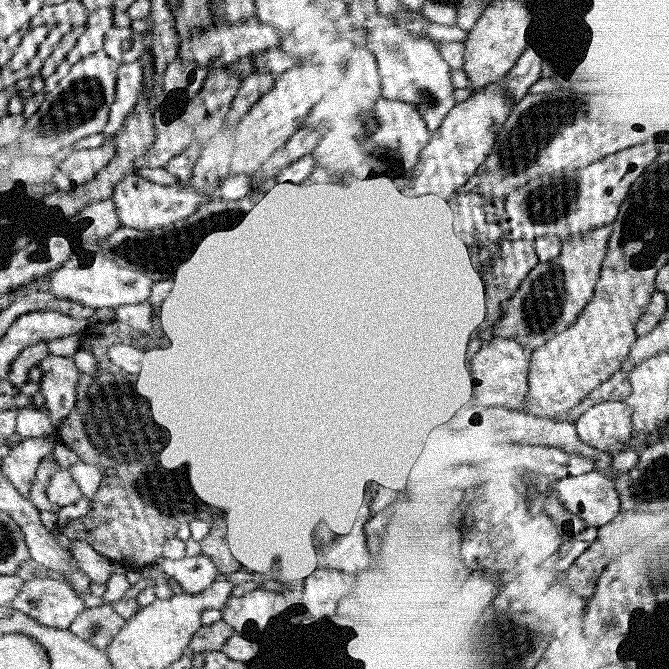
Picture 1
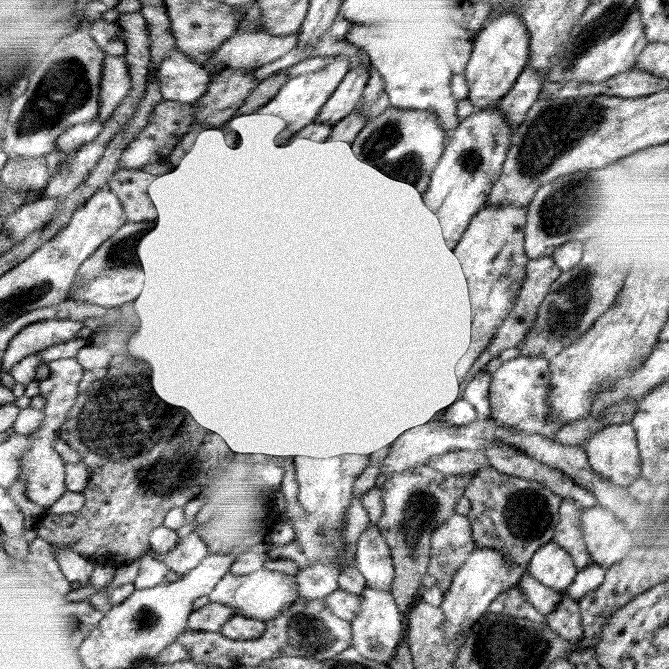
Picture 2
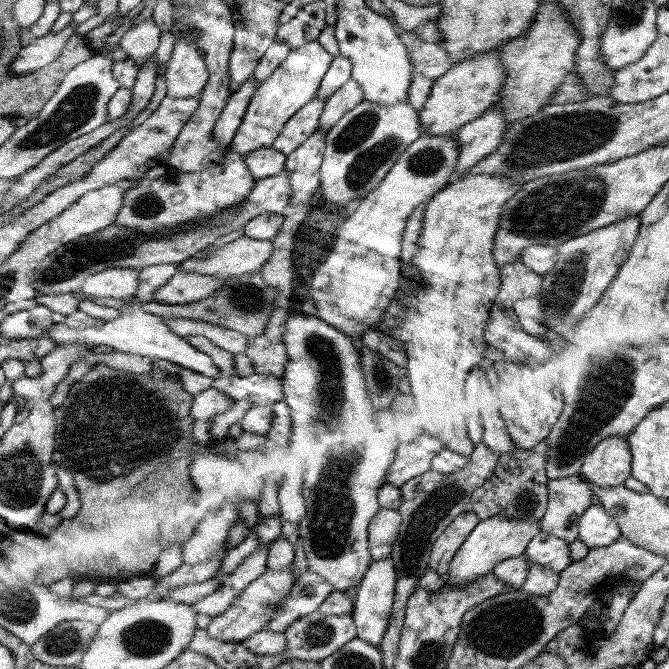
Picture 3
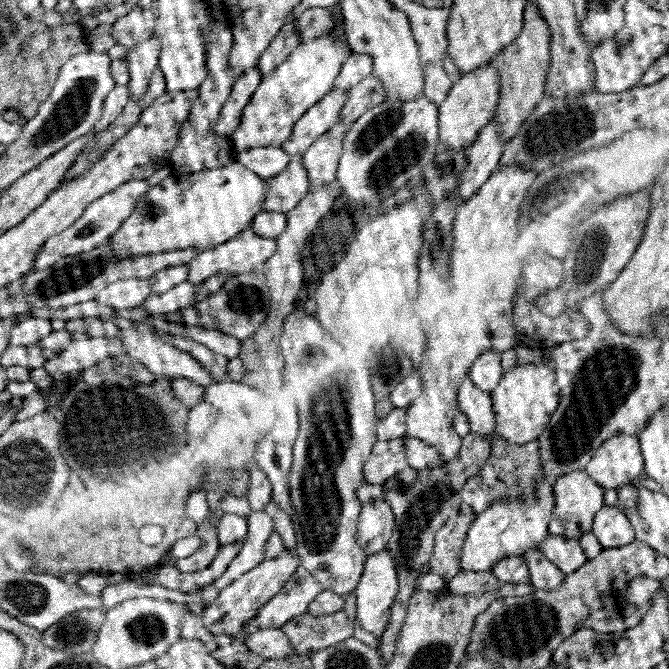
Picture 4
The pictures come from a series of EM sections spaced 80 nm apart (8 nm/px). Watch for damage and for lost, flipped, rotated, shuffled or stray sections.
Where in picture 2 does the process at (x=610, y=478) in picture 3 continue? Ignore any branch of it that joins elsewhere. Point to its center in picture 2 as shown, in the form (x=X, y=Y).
(x=616, y=453)

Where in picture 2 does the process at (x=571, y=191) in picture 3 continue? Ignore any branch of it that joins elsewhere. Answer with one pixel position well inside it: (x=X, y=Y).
(x=577, y=208)

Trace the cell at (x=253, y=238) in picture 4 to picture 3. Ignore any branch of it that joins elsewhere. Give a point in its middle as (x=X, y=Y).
(x=245, y=255)

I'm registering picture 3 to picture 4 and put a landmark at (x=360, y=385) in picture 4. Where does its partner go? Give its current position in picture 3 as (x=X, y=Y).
(x=356, y=395)

